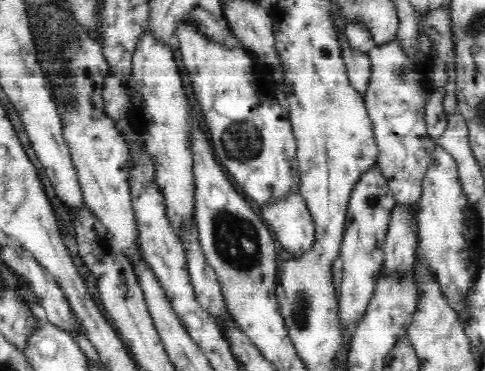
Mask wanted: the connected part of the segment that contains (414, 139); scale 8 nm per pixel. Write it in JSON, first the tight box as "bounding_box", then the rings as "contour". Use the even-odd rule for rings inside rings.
{"bounding_box":[363,37,438,216],"contour":[[[395,37],[384,45],[372,47],[368,55],[372,62],[372,73],[363,98],[378,146],[377,165],[388,182],[395,204],[413,207],[416,216],[423,179],[432,163],[434,149],[438,146],[437,141],[430,138],[427,128],[425,108],[429,101],[428,91]]]}

